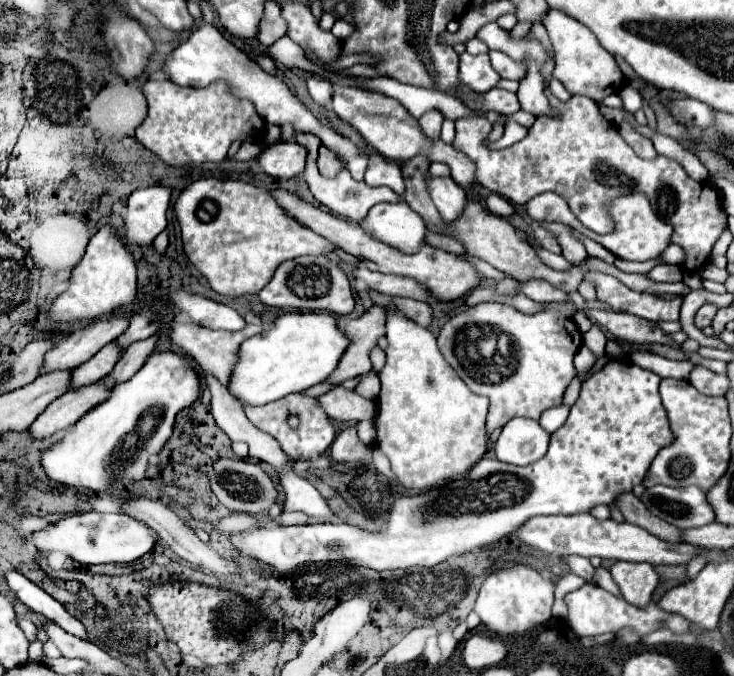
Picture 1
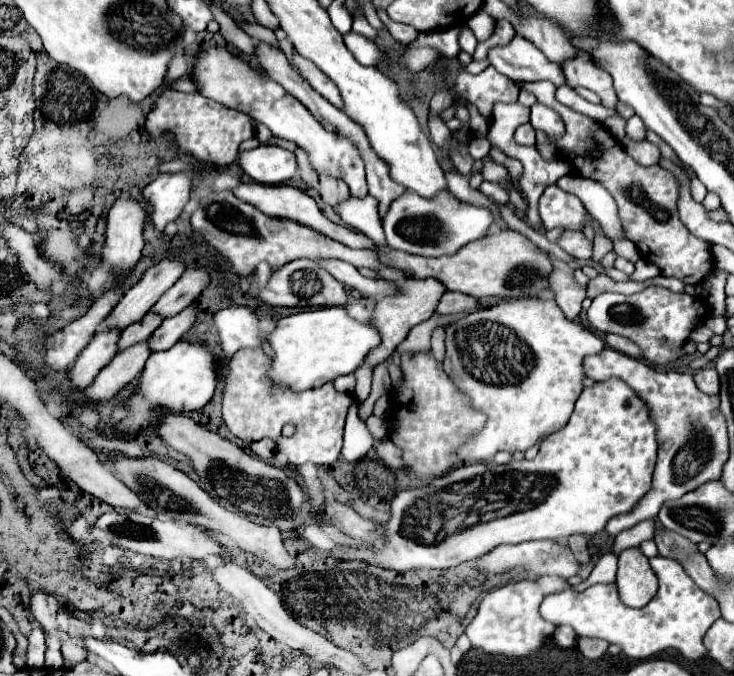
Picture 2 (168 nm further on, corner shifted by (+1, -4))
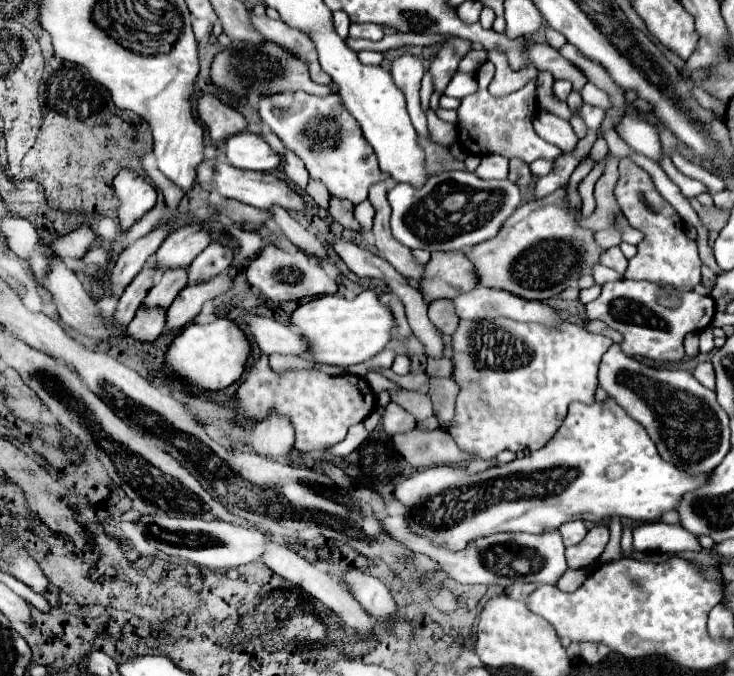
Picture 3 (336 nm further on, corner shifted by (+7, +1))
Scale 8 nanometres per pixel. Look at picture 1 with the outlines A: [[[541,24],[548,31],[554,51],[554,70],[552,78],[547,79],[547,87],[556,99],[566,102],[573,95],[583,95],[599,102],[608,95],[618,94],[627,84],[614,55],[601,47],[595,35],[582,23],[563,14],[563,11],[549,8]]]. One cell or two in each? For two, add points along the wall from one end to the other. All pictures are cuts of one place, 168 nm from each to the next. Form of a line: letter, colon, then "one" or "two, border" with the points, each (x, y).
A: two, border (552, 78), (556, 78), (572, 95)

